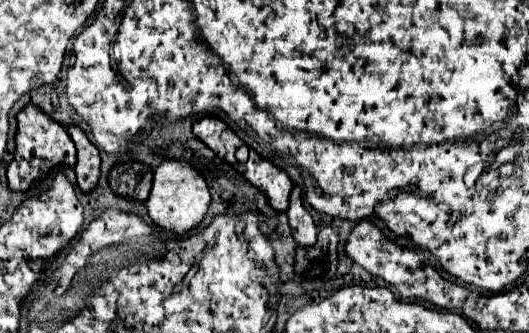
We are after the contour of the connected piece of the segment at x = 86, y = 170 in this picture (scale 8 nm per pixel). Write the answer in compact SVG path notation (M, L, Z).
M69 128L69 134L77 148L77 164L75 164L77 184L81 192L87 194L97 186L99 180L99 150L87 140L83 130Z

